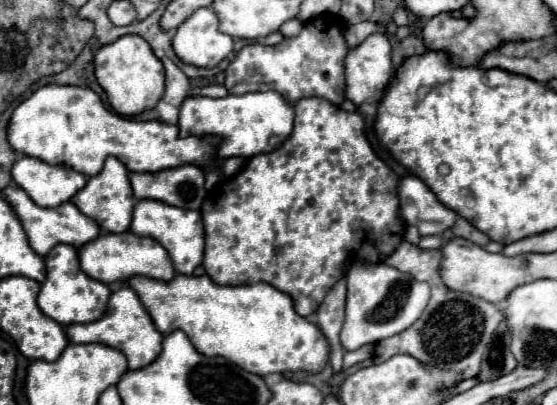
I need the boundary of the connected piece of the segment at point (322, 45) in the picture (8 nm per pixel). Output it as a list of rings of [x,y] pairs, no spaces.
[[[315,17],[303,25],[299,35],[285,37],[279,45],[247,45],[225,69],[225,87],[231,89],[237,83],[247,83],[247,91],[277,91],[291,107],[303,97],[321,97],[333,105],[341,105],[345,101],[343,57],[349,51],[343,31],[343,25],[333,19]]]

